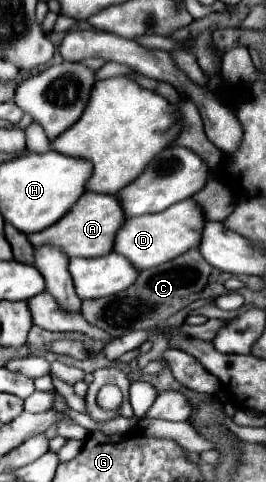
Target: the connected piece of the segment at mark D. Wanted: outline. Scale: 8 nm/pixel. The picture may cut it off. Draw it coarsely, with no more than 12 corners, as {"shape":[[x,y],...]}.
{"shape":[[194,200],[128,218],[114,252],[142,272],[198,246]]}

